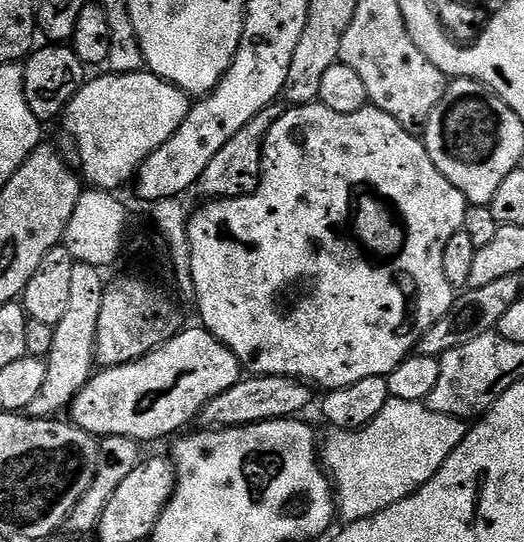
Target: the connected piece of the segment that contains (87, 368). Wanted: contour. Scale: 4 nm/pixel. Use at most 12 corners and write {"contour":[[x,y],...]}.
{"contour":[[74,263],[30,417],[54,417],[95,372],[106,281]]}

